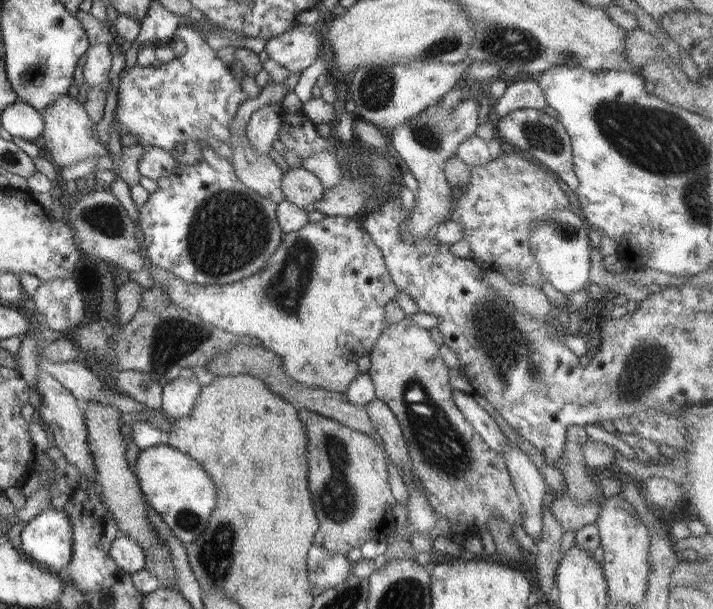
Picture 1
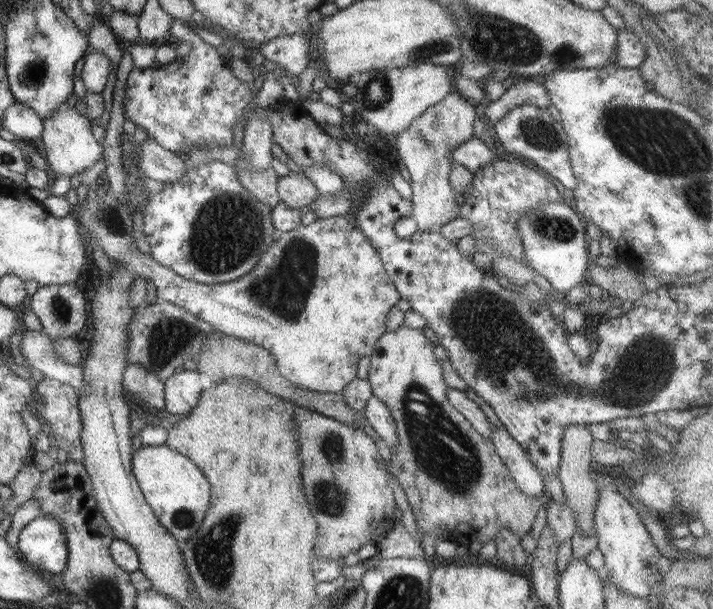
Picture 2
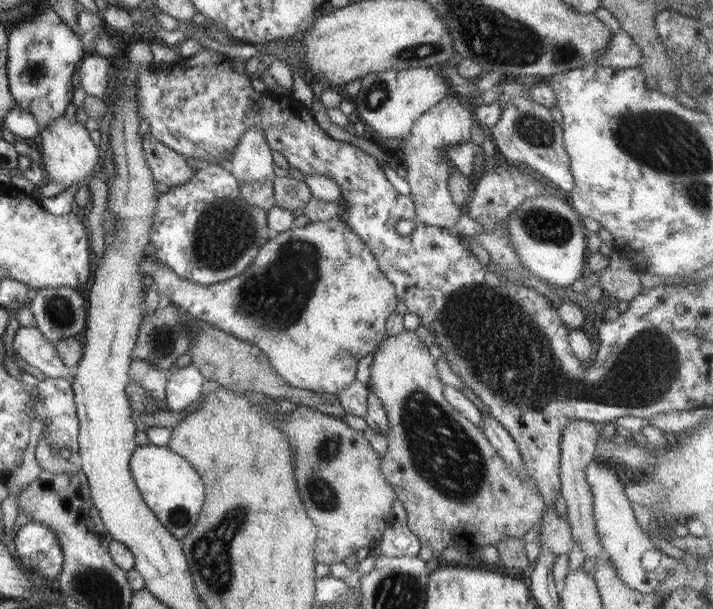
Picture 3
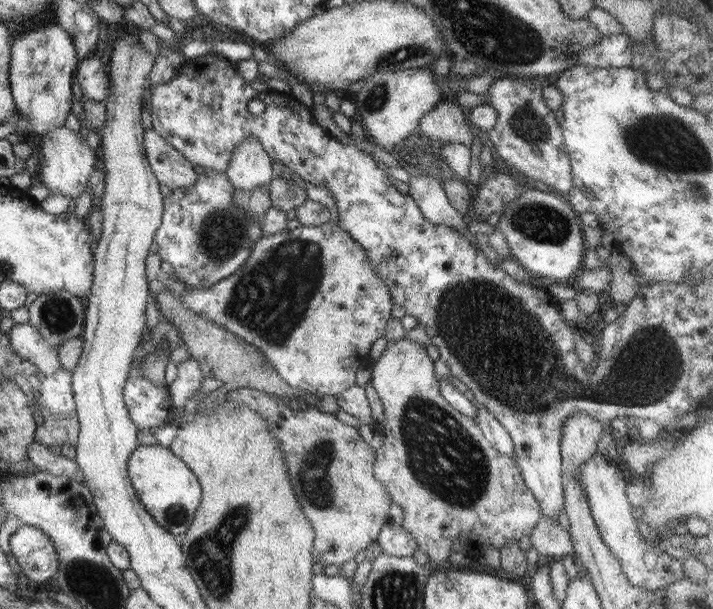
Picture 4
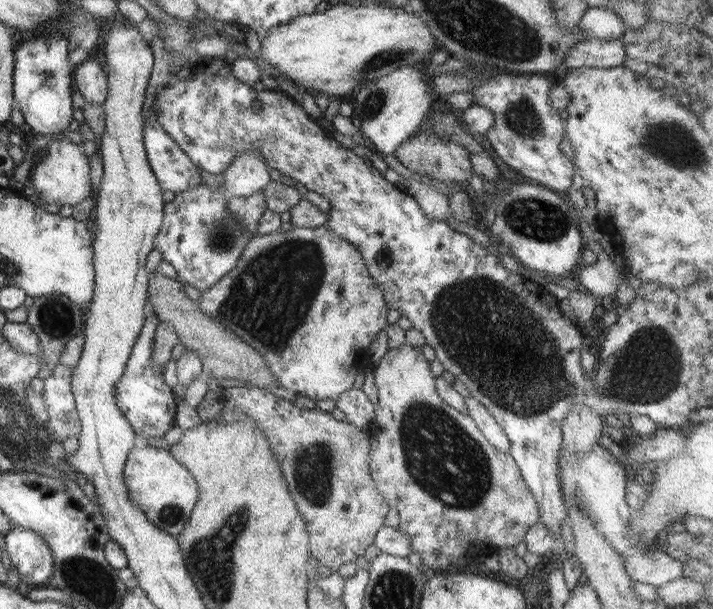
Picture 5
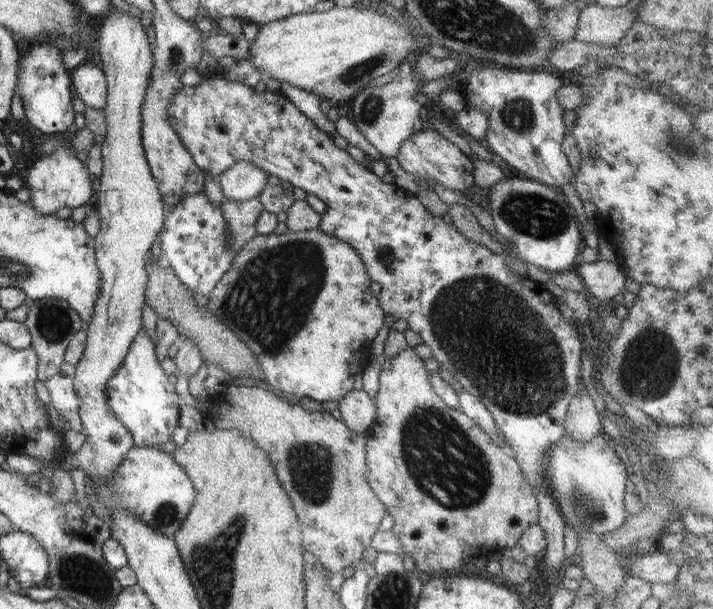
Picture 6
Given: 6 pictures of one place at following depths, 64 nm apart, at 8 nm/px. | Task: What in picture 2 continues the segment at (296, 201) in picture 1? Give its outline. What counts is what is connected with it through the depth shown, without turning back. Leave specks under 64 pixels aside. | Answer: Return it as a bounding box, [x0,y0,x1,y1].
[277,172,319,209]

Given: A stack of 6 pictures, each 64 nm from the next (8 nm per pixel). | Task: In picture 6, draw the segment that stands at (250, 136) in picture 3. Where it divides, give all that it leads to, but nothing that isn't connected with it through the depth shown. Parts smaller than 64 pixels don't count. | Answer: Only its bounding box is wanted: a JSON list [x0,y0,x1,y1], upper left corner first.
[216,161,267,200]

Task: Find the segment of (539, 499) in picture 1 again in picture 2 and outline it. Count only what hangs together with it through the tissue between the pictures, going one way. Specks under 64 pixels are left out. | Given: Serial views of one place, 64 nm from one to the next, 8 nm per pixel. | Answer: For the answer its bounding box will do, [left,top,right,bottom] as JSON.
[491,424,546,497]

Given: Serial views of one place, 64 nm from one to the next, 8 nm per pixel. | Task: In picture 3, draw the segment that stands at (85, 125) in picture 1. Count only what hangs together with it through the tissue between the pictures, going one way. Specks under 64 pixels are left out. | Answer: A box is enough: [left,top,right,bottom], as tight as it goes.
[39,116,100,189]

